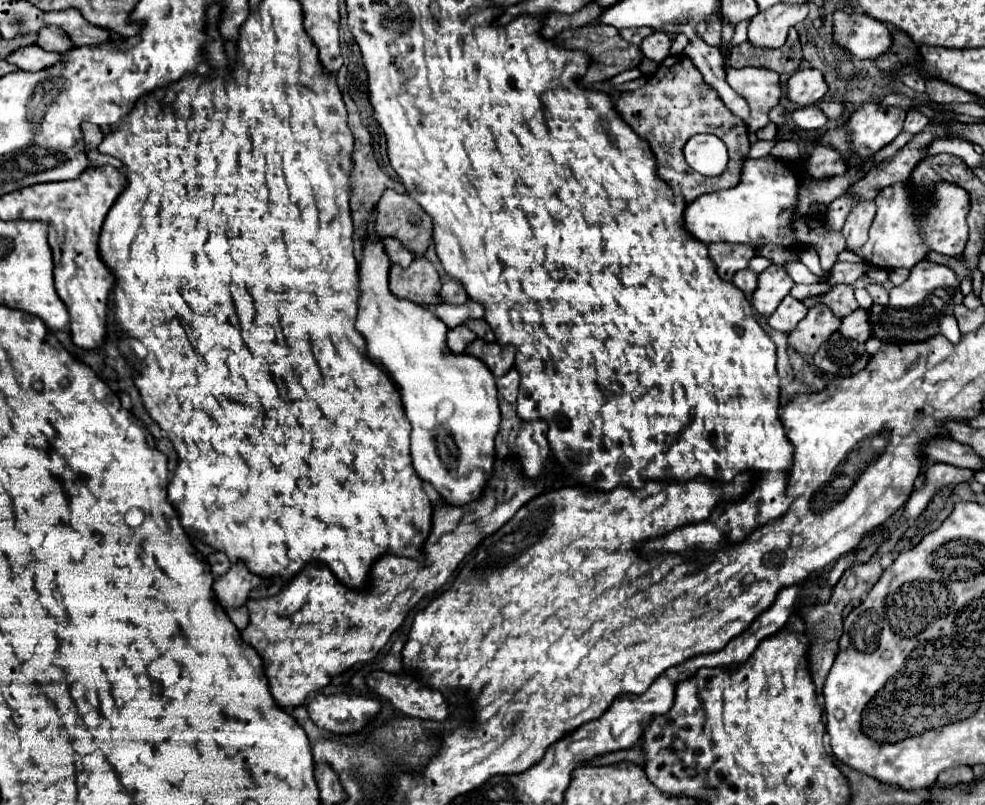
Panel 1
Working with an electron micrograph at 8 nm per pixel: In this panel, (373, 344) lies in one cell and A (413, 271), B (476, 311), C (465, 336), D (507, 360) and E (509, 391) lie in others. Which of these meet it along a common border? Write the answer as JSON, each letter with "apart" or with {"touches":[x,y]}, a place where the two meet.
{"A":{"touches":[401,297]},"B":{"touches":[439,318]},"C":{"touches":[448,346]},"D":{"touches":[483,362]},"E":{"touches":[496,389]}}

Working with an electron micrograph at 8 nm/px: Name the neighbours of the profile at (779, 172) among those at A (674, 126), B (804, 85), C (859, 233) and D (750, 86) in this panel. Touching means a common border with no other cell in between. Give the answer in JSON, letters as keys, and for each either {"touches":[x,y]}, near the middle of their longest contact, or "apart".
{"A":{"touches":[724,188]},"B":"apart","C":{"touches":[844,239]},"D":"apart"}

